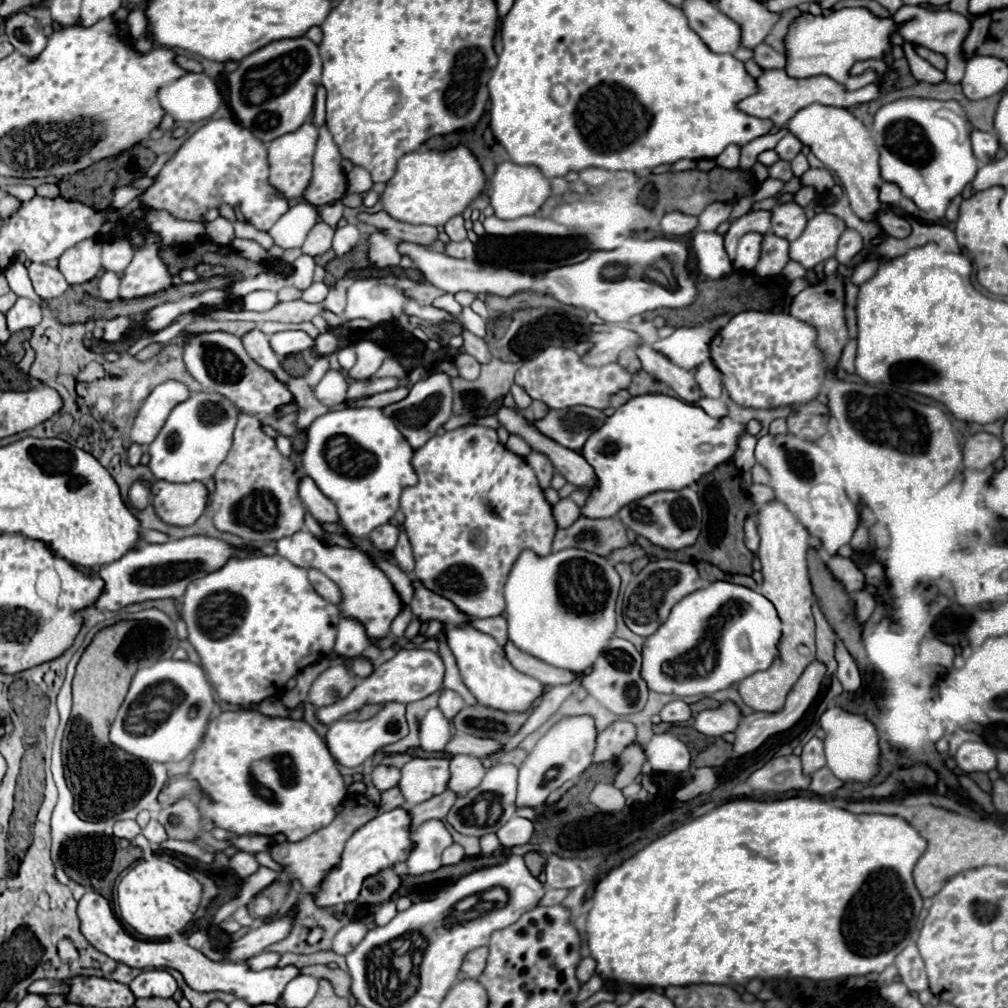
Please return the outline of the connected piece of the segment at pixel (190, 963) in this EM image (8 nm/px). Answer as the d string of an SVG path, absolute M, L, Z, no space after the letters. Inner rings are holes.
M86 891L84 897L78 901L78 917L80 917L80 931L86 937L86 941L96 947L100 953L108 955L114 961L120 961L132 969L176 969L184 975L186 983L200 993L210 991L224 991L232 993L238 999L244 999L250 1005L260 1003L278 1003L282 997L282 991L290 979L298 975L296 967L272 967L264 971L250 971L244 963L216 963L210 961L206 955L202 955L198 949L192 949L188 943L180 941L154 941L154 943L142 943L128 935L120 921L116 919L110 901L106 901L96 891Z

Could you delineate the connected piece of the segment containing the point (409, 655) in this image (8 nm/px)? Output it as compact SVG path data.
M412 647L412 649L400 649L390 661L386 661L384 665L380 665L378 669L372 671L370 677L360 679L358 685L354 687L354 691L340 699L334 705L328 707L320 707L318 709L318 719L326 725L342 719L346 713L352 713L368 703L390 703L390 701L398 701L398 703L412 703L412 701L420 701L436 691L442 689L444 685L444 661L438 653L434 651L426 651L420 647Z

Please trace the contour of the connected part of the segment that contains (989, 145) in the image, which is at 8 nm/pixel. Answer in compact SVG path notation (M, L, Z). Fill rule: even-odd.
M976 129L976 133L972 133L972 149L980 163L990 163L996 155L998 147L1000 147L998 137L994 133L978 131L978 129Z

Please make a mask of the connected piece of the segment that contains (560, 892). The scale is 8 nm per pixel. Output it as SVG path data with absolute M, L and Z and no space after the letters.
M548 889L540 901L540 905L548 907L548 905L560 905L564 901L564 897L568 895L566 889Z

